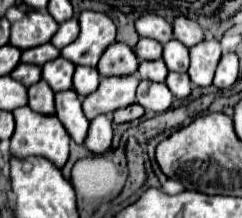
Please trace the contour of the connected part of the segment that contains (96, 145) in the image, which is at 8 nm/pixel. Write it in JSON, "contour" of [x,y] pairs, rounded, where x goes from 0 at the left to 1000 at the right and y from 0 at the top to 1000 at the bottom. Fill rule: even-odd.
{"contour":[[[409,523],[409,541],[384,541],[368,560],[368,606],[360,633],[343,651],[343,670],[360,688],[376,688],[384,706],[426,706],[450,688],[459,670],[459,633],[467,633],[467,587],[459,587],[459,550],[434,523]]]}

